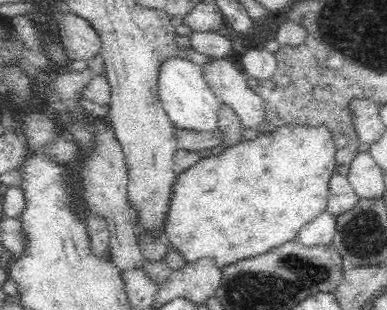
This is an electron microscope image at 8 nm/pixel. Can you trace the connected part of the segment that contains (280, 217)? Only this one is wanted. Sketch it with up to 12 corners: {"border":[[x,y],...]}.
{"border":[[289,125],[174,177],[162,233],[218,268],[325,211],[334,142]]}

